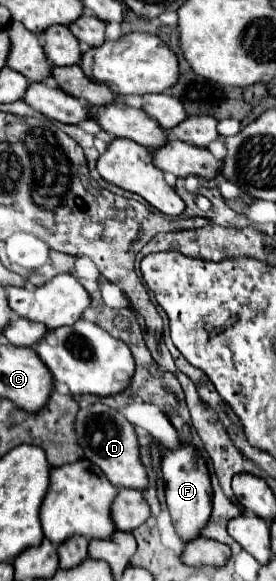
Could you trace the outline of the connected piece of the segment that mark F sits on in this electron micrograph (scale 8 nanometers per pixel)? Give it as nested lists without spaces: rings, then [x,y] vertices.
[[[188,444],[180,446],[178,450],[168,450],[162,456],[162,476],[166,484],[166,502],[172,516],[172,524],[176,534],[182,538],[184,544],[198,538],[202,528],[206,528],[210,516],[212,516],[212,484],[210,474],[200,458],[200,454]]]

